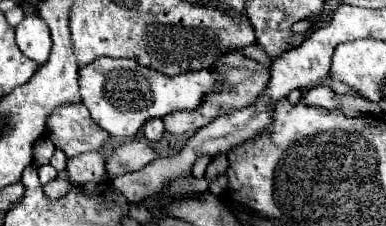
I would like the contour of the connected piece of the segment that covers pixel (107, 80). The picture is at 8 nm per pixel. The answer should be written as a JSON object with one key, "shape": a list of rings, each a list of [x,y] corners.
{"shape":[[[99,58],[95,64],[79,70],[79,86],[83,104],[91,112],[91,118],[111,136],[133,138],[139,128],[151,118],[163,118],[177,110],[195,110],[201,106],[209,92],[217,92],[223,84],[209,70],[187,72],[187,76],[159,76],[149,68],[139,66],[135,60],[111,60]]]}

